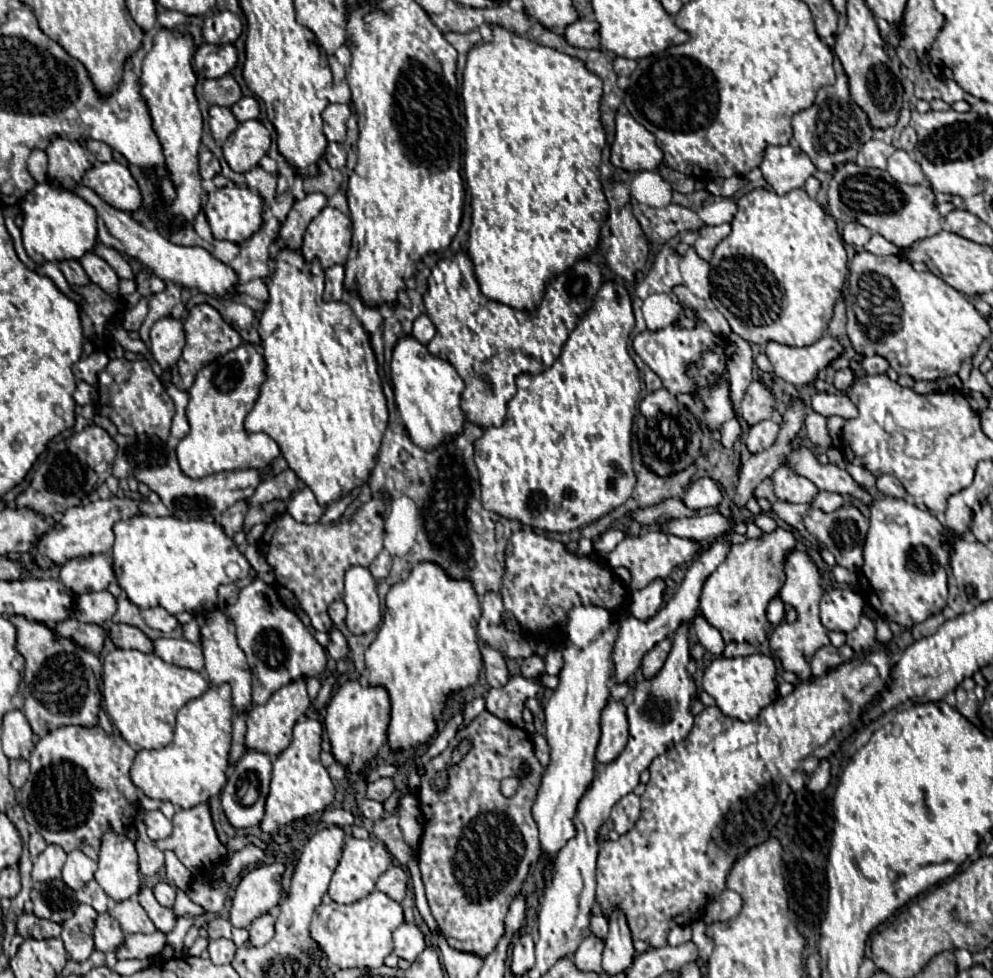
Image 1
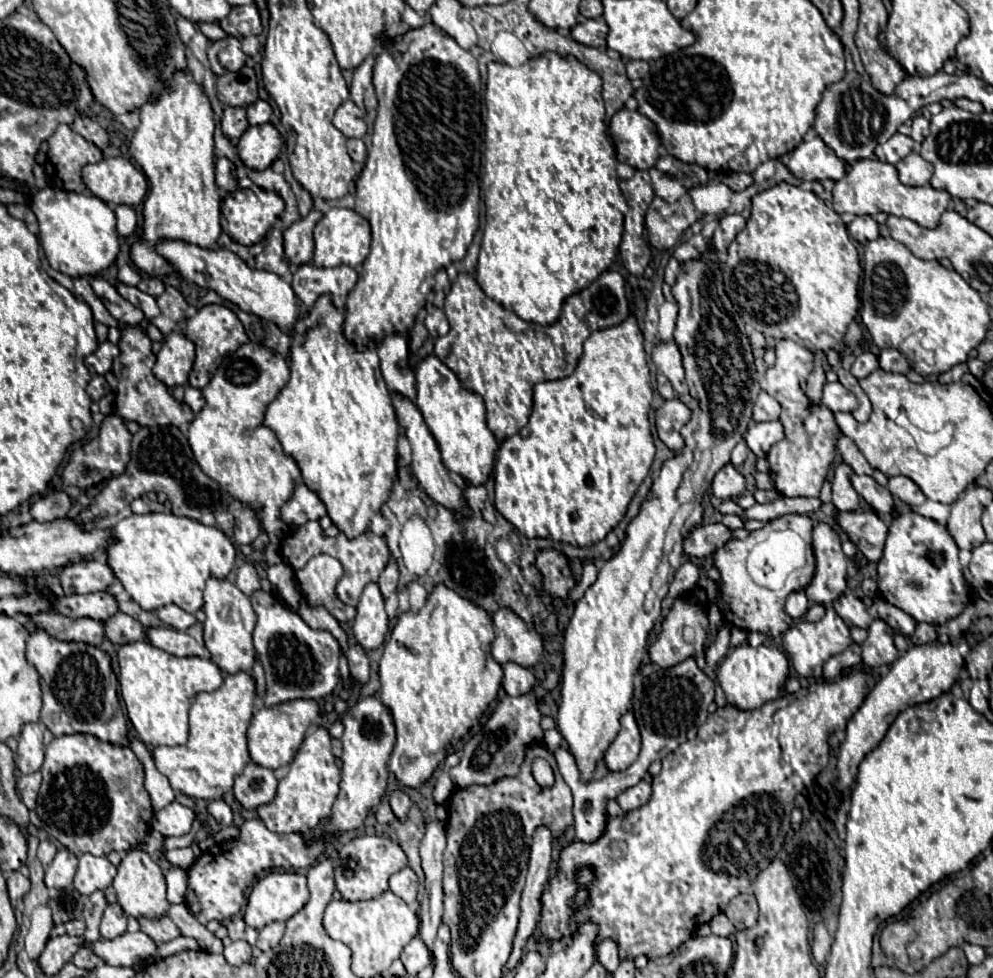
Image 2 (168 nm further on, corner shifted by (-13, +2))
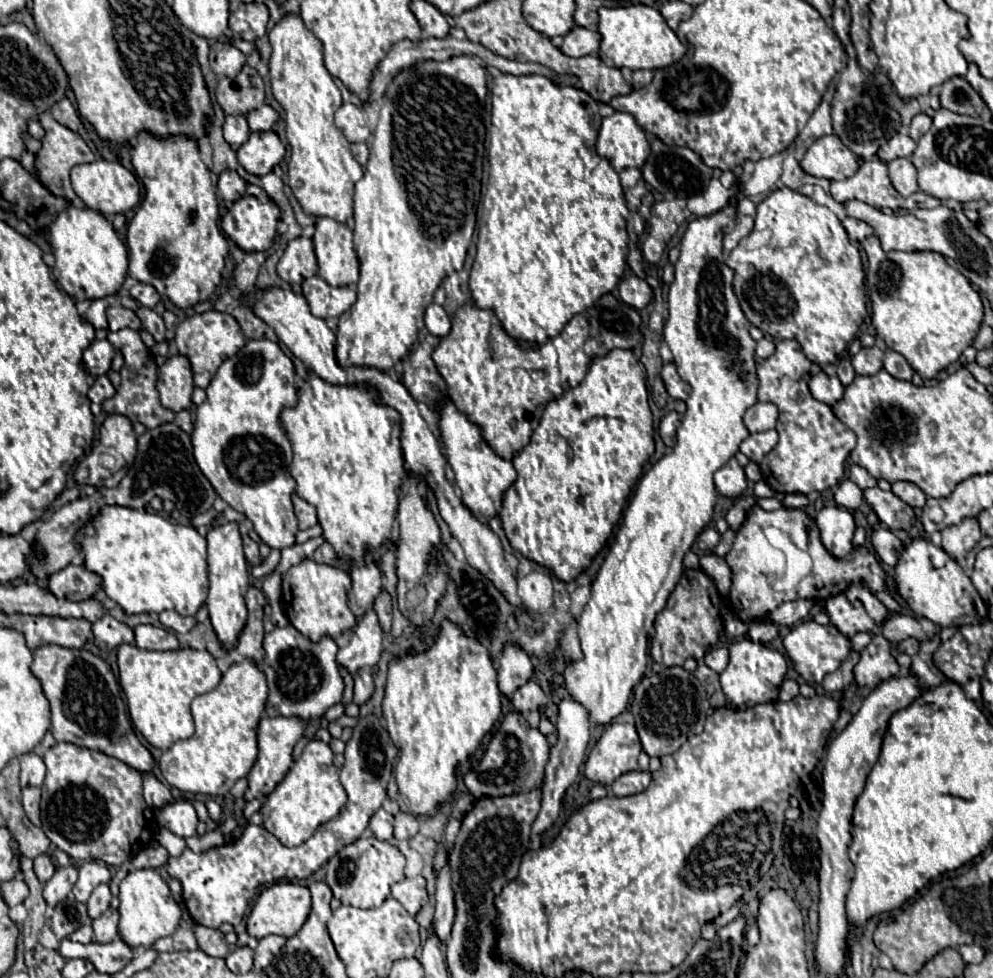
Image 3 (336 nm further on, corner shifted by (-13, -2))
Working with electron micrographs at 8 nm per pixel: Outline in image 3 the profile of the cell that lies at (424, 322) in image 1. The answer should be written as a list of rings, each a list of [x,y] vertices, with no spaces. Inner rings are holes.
[[[431,303],[425,311],[425,327],[435,337],[445,337],[451,329],[451,319],[445,313],[445,309],[437,303]]]

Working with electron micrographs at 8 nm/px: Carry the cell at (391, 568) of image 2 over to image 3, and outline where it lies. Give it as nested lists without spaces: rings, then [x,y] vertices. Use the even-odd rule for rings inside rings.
[[[381,591],[375,599],[375,613],[379,617],[379,623],[385,631],[391,629],[391,595],[387,591]]]

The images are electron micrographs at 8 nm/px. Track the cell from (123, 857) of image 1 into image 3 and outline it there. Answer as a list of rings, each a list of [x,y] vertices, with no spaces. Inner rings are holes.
[[[135,869],[119,885],[119,933],[131,947],[153,945],[159,937],[171,935],[181,923],[181,909],[171,897],[163,877],[155,869]]]

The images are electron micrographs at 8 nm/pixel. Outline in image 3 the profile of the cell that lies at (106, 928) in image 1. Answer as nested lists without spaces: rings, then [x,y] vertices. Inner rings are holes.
[[[107,909],[99,919],[93,921],[93,931],[95,931],[95,937],[97,937],[99,943],[113,941],[119,935],[117,921],[119,921],[119,911],[117,909]]]

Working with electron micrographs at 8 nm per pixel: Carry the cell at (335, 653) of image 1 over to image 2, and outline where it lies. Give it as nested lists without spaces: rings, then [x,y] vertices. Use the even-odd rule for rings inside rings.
[[[351,645],[347,651],[347,661],[351,669],[351,677],[363,687],[369,681],[369,657],[359,645]]]

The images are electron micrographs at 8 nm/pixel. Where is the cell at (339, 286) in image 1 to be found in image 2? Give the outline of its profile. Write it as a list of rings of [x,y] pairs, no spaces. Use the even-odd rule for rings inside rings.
[[[311,263],[297,267],[293,275],[293,291],[303,301],[305,309],[311,309],[311,305],[321,295],[331,295],[333,305],[343,311],[347,295],[355,287],[357,273],[355,269],[341,265],[335,269],[319,269]]]

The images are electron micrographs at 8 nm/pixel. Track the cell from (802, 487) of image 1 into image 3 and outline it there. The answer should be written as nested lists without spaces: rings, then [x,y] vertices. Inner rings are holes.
[[[775,341],[775,353],[765,359],[759,369],[759,401],[769,401],[779,407],[777,433],[779,443],[761,461],[765,483],[775,493],[825,491],[835,487],[845,475],[845,461],[855,449],[855,433],[847,429],[825,403],[814,399],[809,391],[809,363],[801,357],[797,341]]]

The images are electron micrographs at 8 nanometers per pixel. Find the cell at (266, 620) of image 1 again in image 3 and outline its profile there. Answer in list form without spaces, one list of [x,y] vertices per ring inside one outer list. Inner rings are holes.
[[[293,625],[275,627],[273,631],[265,633],[263,649],[265,649],[265,661],[261,665],[261,671],[265,673],[269,687],[267,709],[265,709],[269,717],[297,715],[309,721],[315,717],[323,717],[331,705],[341,701],[343,679],[339,675],[335,659],[339,647],[331,637],[323,637],[321,641],[313,643]]]

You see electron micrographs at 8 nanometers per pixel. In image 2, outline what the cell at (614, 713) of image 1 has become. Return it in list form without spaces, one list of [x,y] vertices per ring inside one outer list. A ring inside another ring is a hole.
[[[633,713],[621,717],[621,731],[605,751],[605,765],[609,771],[623,771],[637,761],[641,749],[641,735]]]

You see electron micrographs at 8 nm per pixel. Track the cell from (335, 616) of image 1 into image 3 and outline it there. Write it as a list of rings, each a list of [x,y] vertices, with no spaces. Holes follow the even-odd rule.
[[[303,559],[299,565],[291,567],[283,575],[283,609],[289,621],[301,631],[311,637],[311,641],[319,641],[319,637],[333,637],[337,639],[343,631],[355,627],[355,615],[347,607],[347,587],[351,585],[349,573],[317,563],[313,559]]]

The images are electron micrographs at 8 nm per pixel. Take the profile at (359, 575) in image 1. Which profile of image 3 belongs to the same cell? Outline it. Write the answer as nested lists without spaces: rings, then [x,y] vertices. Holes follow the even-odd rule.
[[[367,611],[355,625],[353,635],[345,647],[337,653],[337,663],[355,673],[361,667],[377,665],[383,649],[383,629],[379,625],[377,613]]]

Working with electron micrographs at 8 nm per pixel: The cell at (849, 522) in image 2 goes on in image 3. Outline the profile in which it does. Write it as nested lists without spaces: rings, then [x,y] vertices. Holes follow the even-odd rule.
[[[885,527],[875,529],[871,533],[871,545],[873,545],[877,557],[887,565],[893,565],[899,557],[899,551],[903,549],[903,543]]]

